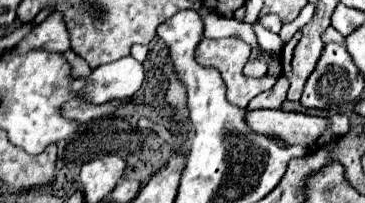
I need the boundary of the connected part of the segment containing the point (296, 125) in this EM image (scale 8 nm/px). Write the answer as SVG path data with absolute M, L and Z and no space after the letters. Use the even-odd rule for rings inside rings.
M247 109L245 123L251 131L267 139L279 139L285 145L315 145L321 133L331 127L325 117L289 113L283 109Z

